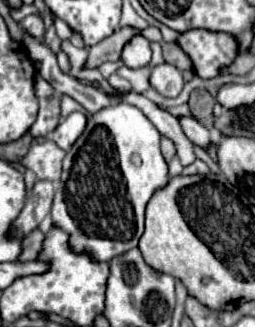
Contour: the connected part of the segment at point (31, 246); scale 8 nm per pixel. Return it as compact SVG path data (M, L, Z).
M37 228L37 230L33 230L31 234L27 234L27 236L25 236L25 240L21 242L23 252L19 254L17 262L29 262L29 260L35 260L35 256L39 254L41 242L43 242L43 234L41 234L41 230L39 230L39 228Z

